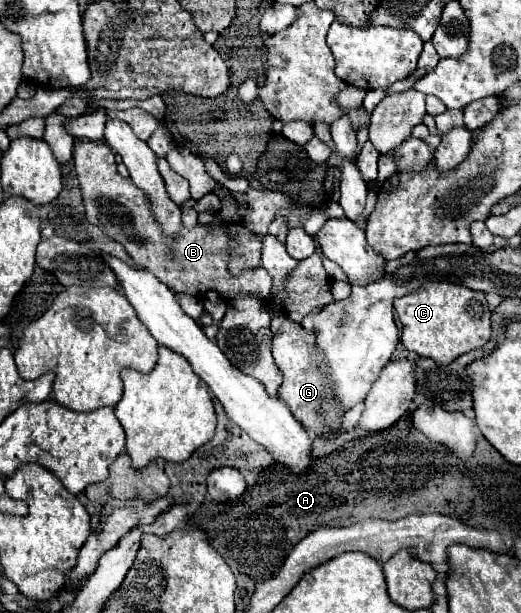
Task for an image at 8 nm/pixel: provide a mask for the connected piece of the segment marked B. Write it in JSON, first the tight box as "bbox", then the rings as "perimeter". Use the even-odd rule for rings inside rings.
{"bbox":[74,138,272,302],"perimeter":[[[88,138],[74,140],[74,168],[90,224],[98,226],[110,238],[124,244],[140,268],[150,270],[174,292],[202,298],[208,290],[216,290],[220,296],[228,296],[228,300],[236,294],[256,294],[262,298],[262,302],[270,302],[272,282],[262,266],[242,272],[240,278],[232,278],[228,274],[228,250],[234,246],[234,242],[228,238],[224,226],[210,230],[198,224],[194,230],[182,230],[178,238],[166,236],[150,214],[150,204],[144,192],[130,178],[122,178],[118,174],[114,158],[116,154],[106,142],[94,142]]]}

